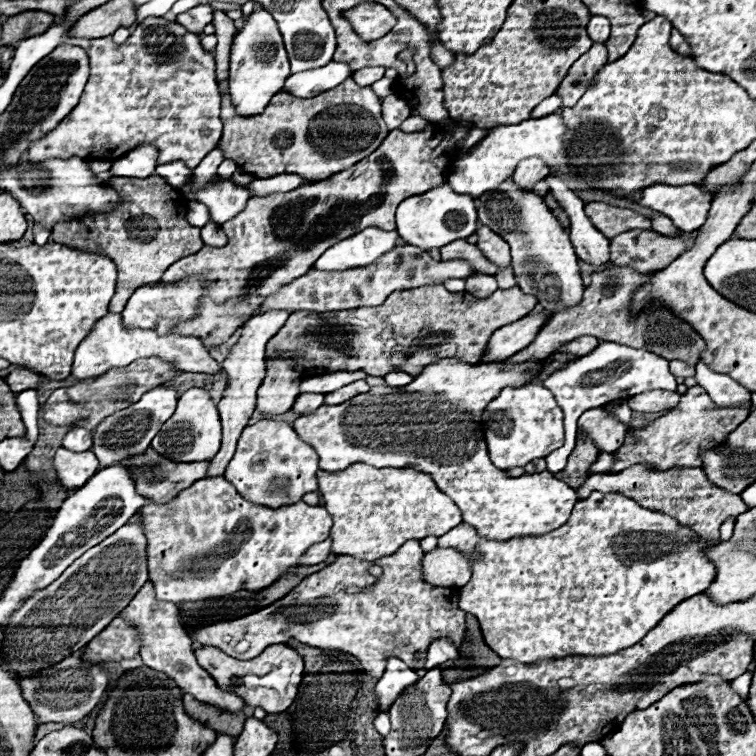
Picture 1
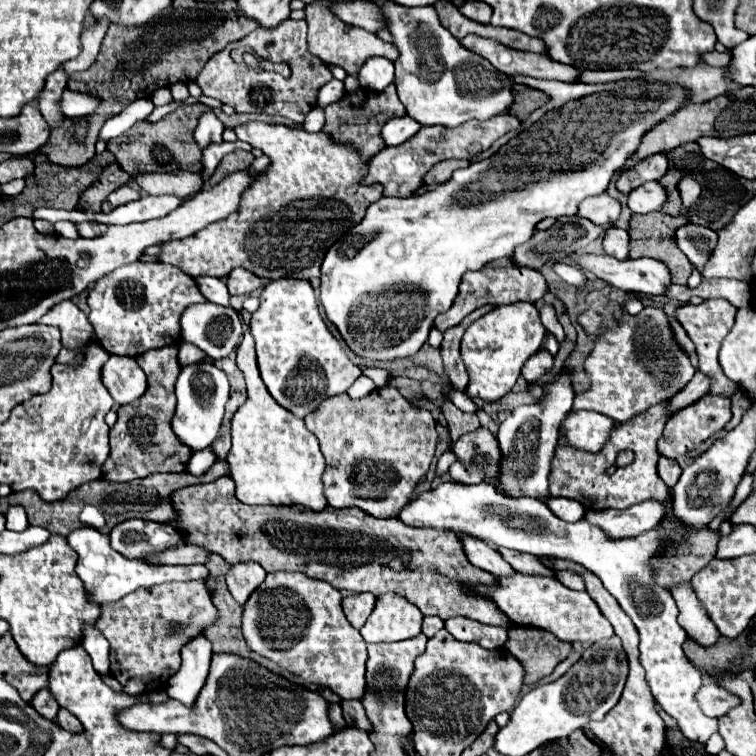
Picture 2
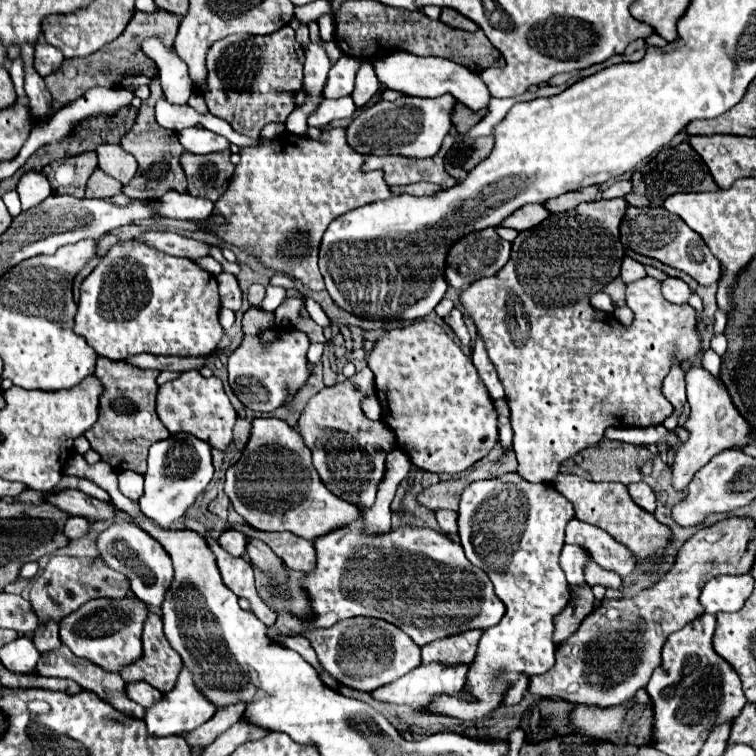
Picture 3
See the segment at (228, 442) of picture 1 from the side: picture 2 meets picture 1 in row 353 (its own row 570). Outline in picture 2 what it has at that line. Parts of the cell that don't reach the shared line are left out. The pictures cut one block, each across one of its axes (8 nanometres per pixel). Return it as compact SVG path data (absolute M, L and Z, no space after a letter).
M244 562L230 568L230 572L226 574L226 584L234 600L240 606L244 606L244 602L264 582L264 578L266 578L266 572L258 562Z

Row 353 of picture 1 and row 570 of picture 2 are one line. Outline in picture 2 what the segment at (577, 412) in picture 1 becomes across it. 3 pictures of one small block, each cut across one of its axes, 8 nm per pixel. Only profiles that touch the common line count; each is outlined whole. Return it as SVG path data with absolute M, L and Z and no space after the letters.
M442 482L438 488L418 494L398 518L406 526L414 528L436 528L448 530L454 534L468 534L472 538L484 540L496 548L510 548L518 552L528 552L534 556L556 556L582 564L594 572L604 588L618 600L622 610L632 618L640 634L640 660L646 670L646 682L652 690L656 702L678 720L680 730L692 742L704 744L710 734L718 730L718 720L708 718L696 704L696 690L702 684L702 674L696 666L688 666L684 658L682 644L688 638L678 626L678 608L670 592L652 582L650 556L656 552L662 540L670 540L674 534L670 528L656 526L634 538L610 540L600 528L578 520L576 524L564 522L548 510L546 502L536 498L512 498L494 488L492 484L460 484L460 482Z

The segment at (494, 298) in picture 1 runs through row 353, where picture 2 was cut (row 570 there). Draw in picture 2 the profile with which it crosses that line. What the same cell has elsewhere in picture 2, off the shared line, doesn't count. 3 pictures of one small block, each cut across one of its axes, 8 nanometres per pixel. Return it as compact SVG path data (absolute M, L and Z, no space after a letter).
M222 476L210 484L188 486L172 494L172 502L180 516L172 520L186 534L186 542L204 546L212 554L220 554L228 564L258 562L266 572L302 572L310 578L320 578L338 590L372 592L374 596L394 592L412 602L424 616L438 616L448 620L452 616L464 616L482 624L512 628L508 616L488 598L476 592L476 586L496 584L498 580L476 566L472 566L464 554L460 536L404 526L398 518L372 518L360 508L324 508L322 512L304 510L304 506L248 506L234 494L236 486L230 476Z

